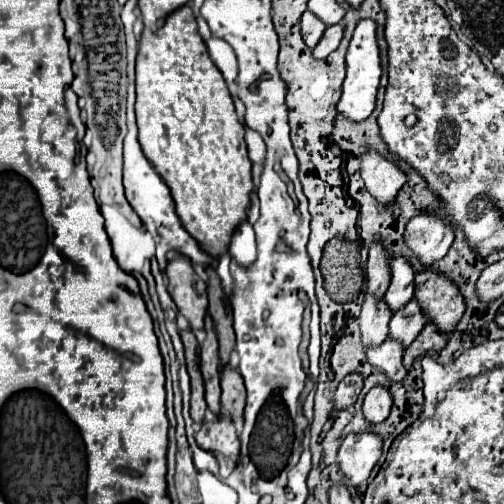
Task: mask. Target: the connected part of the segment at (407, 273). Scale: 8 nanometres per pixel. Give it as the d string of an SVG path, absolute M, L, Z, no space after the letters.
M403 255L391 259L391 285L385 293L385 301L393 311L403 307L413 297L415 291L413 277L415 273L411 269L411 263Z

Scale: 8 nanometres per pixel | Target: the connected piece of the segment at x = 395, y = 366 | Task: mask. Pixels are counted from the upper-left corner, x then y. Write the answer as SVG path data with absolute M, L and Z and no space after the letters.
M385 339L379 347L367 347L369 363L377 369L381 369L391 381L399 381L407 375L407 369L403 367L403 343L397 339Z

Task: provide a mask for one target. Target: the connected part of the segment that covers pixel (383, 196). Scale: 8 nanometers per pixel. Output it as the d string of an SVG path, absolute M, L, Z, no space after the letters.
M365 149L361 155L361 177L365 187L381 205L393 203L399 189L407 183L407 175L397 167L397 163L385 159L375 149Z

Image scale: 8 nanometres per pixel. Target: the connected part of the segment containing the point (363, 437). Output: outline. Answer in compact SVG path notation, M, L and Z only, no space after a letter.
M349 433L339 449L339 463L345 477L353 485L369 479L375 463L381 457L383 439L377 433Z

